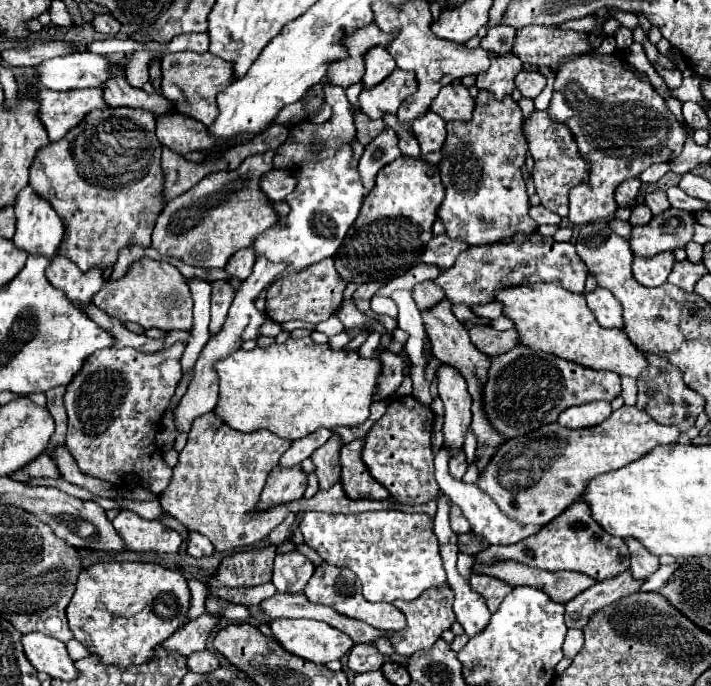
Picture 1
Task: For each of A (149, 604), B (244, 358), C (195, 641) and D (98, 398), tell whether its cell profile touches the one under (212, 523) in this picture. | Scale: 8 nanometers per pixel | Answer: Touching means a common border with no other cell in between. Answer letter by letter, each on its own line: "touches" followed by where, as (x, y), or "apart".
A: apart
B: touches (249, 432)
C: apart
D: touches (168, 483)

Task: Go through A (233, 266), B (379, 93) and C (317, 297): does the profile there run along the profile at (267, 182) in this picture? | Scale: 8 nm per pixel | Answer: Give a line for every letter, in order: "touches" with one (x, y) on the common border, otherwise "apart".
A: apart
B: apart
C: apart

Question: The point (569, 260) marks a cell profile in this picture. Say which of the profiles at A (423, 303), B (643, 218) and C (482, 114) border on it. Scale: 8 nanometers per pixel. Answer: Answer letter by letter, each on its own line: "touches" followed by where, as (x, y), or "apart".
A: touches (440, 288)
B: apart
C: touches (491, 242)

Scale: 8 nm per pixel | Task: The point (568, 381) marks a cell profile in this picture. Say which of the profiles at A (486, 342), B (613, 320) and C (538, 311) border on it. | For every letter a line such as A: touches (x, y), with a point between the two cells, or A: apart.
A: touches (505, 352)
B: apart
C: touches (568, 360)

